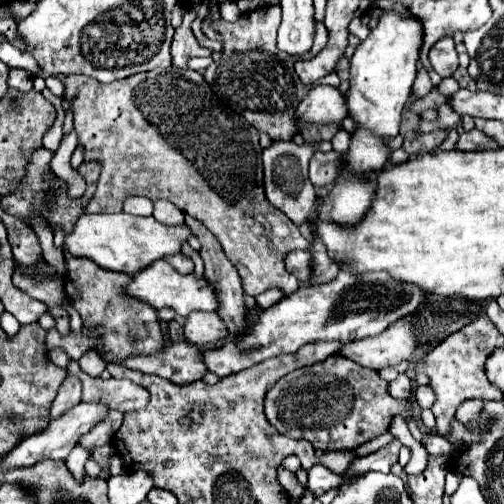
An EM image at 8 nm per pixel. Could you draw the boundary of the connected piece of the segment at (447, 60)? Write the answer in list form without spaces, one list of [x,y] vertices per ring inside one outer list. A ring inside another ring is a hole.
[[[444,37],[430,49],[430,65],[440,77],[450,77],[458,69],[458,53],[454,49],[454,39]]]

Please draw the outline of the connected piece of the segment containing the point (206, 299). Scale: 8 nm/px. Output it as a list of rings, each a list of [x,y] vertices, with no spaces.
[[[154,261],[146,269],[134,273],[132,281],[126,285],[126,295],[152,305],[154,309],[172,309],[176,315],[186,317],[192,311],[216,311],[218,303],[214,297],[214,289],[206,283],[206,279],[196,279],[194,275],[180,275],[166,261]]]

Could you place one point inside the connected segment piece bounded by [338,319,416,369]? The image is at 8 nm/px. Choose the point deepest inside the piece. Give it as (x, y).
(395, 344)

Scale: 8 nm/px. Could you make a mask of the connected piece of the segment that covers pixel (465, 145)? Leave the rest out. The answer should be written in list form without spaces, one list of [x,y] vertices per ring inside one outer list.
[[[478,129],[464,131],[456,143],[456,149],[462,151],[484,151],[484,149],[498,149],[498,147],[500,145],[492,137],[484,137],[484,133]]]

